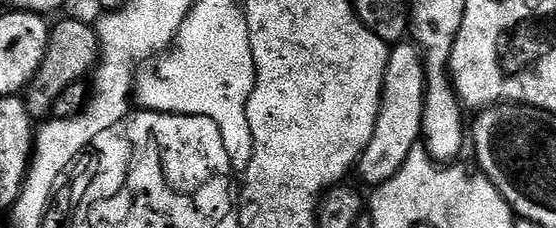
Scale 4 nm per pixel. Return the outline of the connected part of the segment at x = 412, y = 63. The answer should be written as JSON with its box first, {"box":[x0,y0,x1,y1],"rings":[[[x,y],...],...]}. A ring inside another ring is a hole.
{"box":[356,43,423,189],"rings":[[[401,43],[392,49],[391,55],[386,59],[383,72],[383,87],[380,92],[378,120],[375,123],[374,133],[370,143],[364,148],[363,154],[356,164],[356,173],[372,189],[379,188],[388,182],[403,167],[406,159],[413,154],[416,139],[422,135],[422,76],[423,68],[417,48],[410,43]]]}

